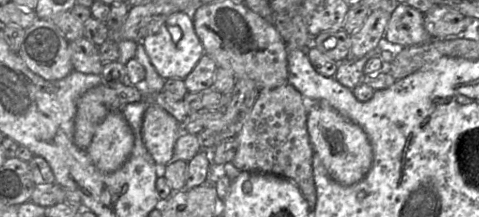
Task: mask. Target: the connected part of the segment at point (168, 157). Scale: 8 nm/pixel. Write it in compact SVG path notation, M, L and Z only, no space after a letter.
M149 103L143 117L142 139L145 147L158 165L167 165L173 159L182 124L157 104Z

